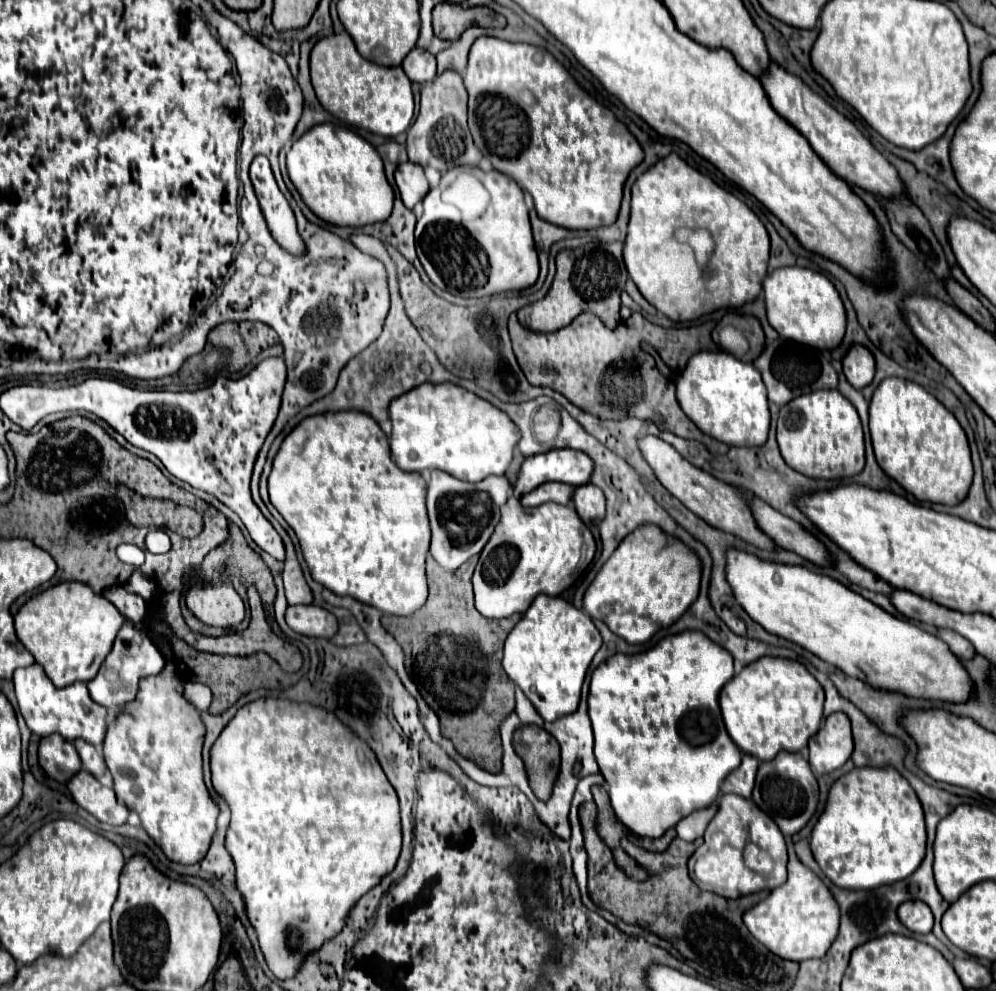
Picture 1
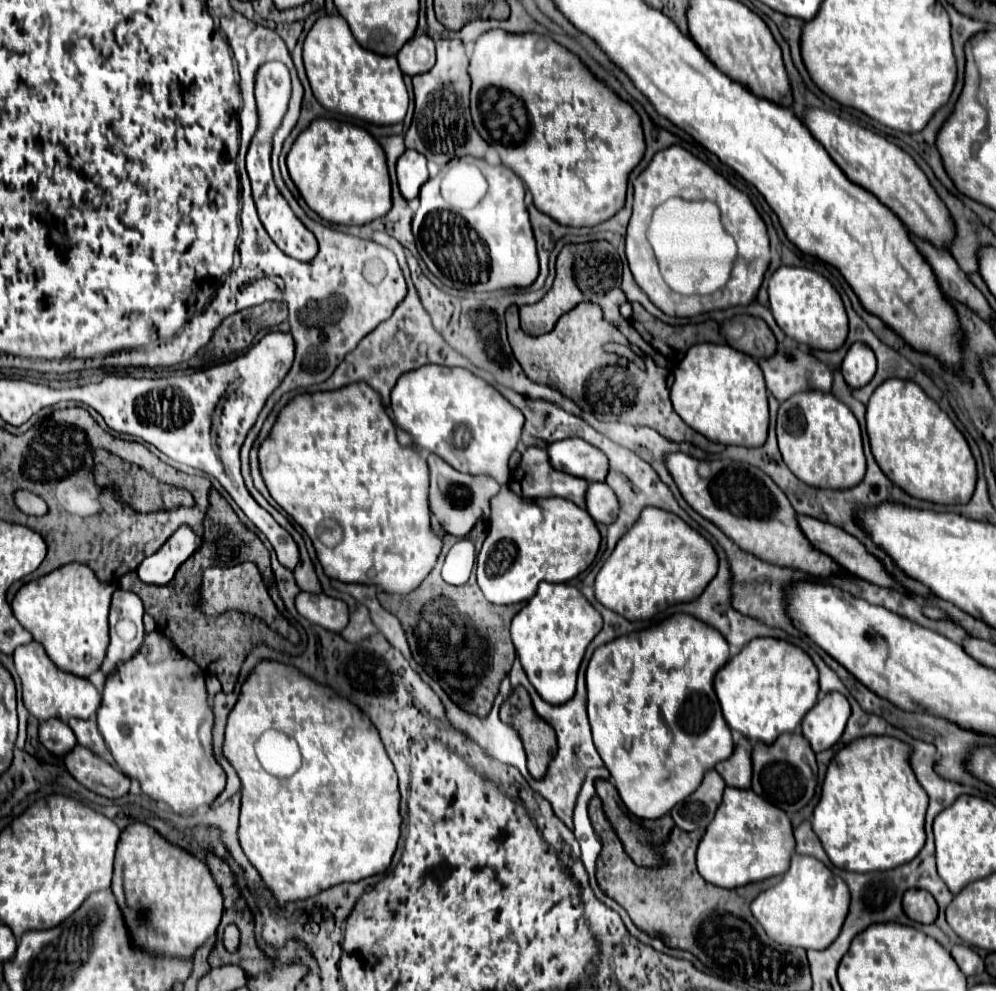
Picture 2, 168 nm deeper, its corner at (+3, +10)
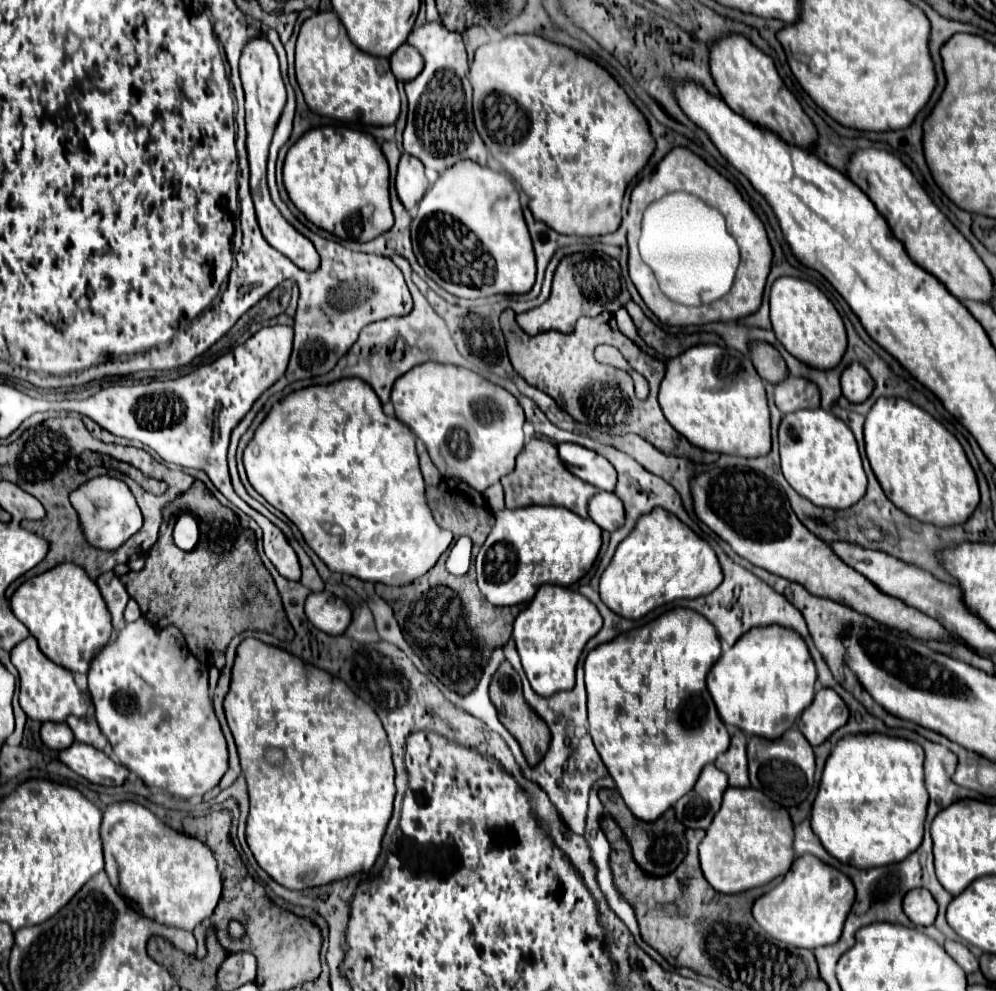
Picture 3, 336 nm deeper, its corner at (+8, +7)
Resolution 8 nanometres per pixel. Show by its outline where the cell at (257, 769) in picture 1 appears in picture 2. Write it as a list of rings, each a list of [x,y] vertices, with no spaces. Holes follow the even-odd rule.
[[[271,661],[259,663],[243,683],[239,701],[229,713],[223,757],[233,765],[241,779],[239,843],[251,865],[257,867],[277,907],[315,897],[321,891],[347,881],[355,883],[383,873],[391,865],[401,835],[399,789],[393,763],[369,717],[353,703],[339,699],[329,687],[317,685],[293,667]],[[267,729],[283,731],[297,741],[303,765],[295,775],[279,779],[261,767],[255,755],[255,741]]]

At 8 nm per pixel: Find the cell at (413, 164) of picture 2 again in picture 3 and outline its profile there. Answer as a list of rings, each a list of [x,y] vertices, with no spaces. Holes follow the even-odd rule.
[[[402,154],[402,160],[398,164],[396,190],[398,190],[400,202],[408,210],[422,200],[422,196],[428,190],[428,180],[424,174],[424,164],[418,158],[410,154]]]

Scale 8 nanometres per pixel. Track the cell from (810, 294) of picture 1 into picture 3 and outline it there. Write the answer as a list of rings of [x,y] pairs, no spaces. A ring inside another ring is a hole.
[[[778,278],[770,292],[770,322],[776,338],[782,346],[800,362],[818,368],[830,370],[840,364],[846,352],[846,330],[844,322],[834,308],[834,304],[808,280],[800,278]]]

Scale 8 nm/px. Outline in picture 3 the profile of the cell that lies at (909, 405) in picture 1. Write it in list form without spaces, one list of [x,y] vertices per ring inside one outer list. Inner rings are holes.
[[[880,398],[864,424],[866,456],[896,508],[936,526],[964,524],[980,502],[976,474],[960,442],[928,412],[904,398]]]

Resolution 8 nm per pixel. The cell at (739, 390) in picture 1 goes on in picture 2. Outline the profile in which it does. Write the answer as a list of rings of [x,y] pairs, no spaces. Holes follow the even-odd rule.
[[[699,343],[687,351],[679,367],[683,371],[675,371],[671,401],[673,409],[689,427],[723,445],[761,447],[765,443],[769,429],[767,389],[753,357],[729,345]]]

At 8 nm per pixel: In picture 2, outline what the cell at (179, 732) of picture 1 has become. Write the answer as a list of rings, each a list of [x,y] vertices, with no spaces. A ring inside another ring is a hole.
[[[157,631],[147,633],[141,653],[119,665],[115,675],[107,677],[103,701],[97,711],[97,723],[115,759],[115,767],[121,769],[121,773],[127,773],[129,779],[137,779],[143,795],[167,803],[173,813],[185,815],[203,805],[209,807],[225,789],[225,773],[215,763],[211,749],[213,711],[207,705],[205,673],[165,635]]]

